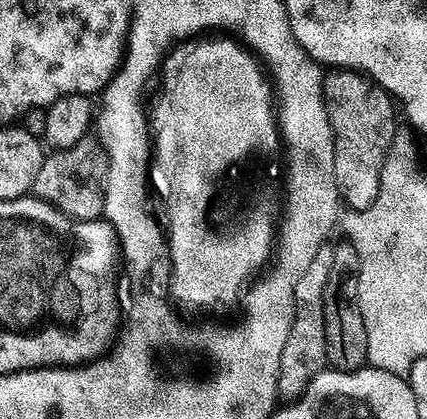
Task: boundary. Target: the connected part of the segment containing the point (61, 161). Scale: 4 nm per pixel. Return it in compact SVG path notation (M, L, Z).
M88 138L72 148L60 148L44 155L31 192L74 220L97 220L103 216L106 178L107 154L104 145L98 139Z

